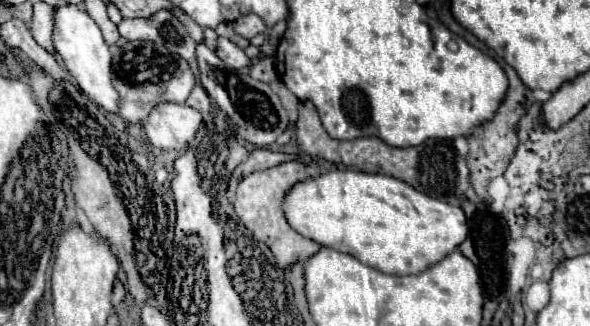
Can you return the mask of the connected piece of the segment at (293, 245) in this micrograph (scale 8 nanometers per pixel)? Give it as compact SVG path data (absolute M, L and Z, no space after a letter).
M284 162L272 170L260 170L260 172L252 172L250 176L246 176L238 190L236 190L236 202L234 202L234 210L236 214L240 216L240 222L252 230L252 234L266 242L268 248L272 250L272 254L276 256L276 262L280 268L288 268L296 258L310 258L314 252L318 252L320 244L300 236L298 232L294 232L282 210L280 210L280 204L282 204L282 198L284 194L300 180L306 178L306 168L300 164L300 162Z

